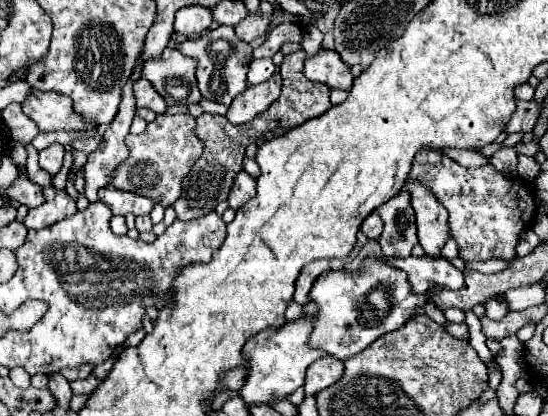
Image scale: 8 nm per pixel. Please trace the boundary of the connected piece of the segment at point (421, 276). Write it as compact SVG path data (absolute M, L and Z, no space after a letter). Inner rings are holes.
M382 257L380 261L384 261L390 267L396 267L400 271L404 271L408 275L408 283L410 283L410 287L412 287L414 293L426 293L436 283L440 283L440 285L444 285L448 289L460 289L464 285L462 271L458 271L446 259L430 259L430 257L420 257L420 259L416 259L416 257L408 257L408 259L386 259L386 257Z

